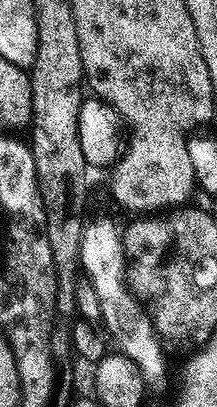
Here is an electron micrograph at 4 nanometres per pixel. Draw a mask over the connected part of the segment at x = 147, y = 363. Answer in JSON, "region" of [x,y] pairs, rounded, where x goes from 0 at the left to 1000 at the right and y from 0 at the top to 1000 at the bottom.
{"region":[[[452,536],[438,545],[401,543],[364,629],[373,661],[396,661],[392,681],[438,710],[442,735],[456,737],[465,799],[521,838],[525,830],[544,838],[539,857],[636,897],[677,941],[710,943],[765,914],[765,870],[747,862],[756,843],[710,813],[691,774],[581,700],[581,624],[562,617],[553,555],[544,565],[539,550],[488,536]]]}

